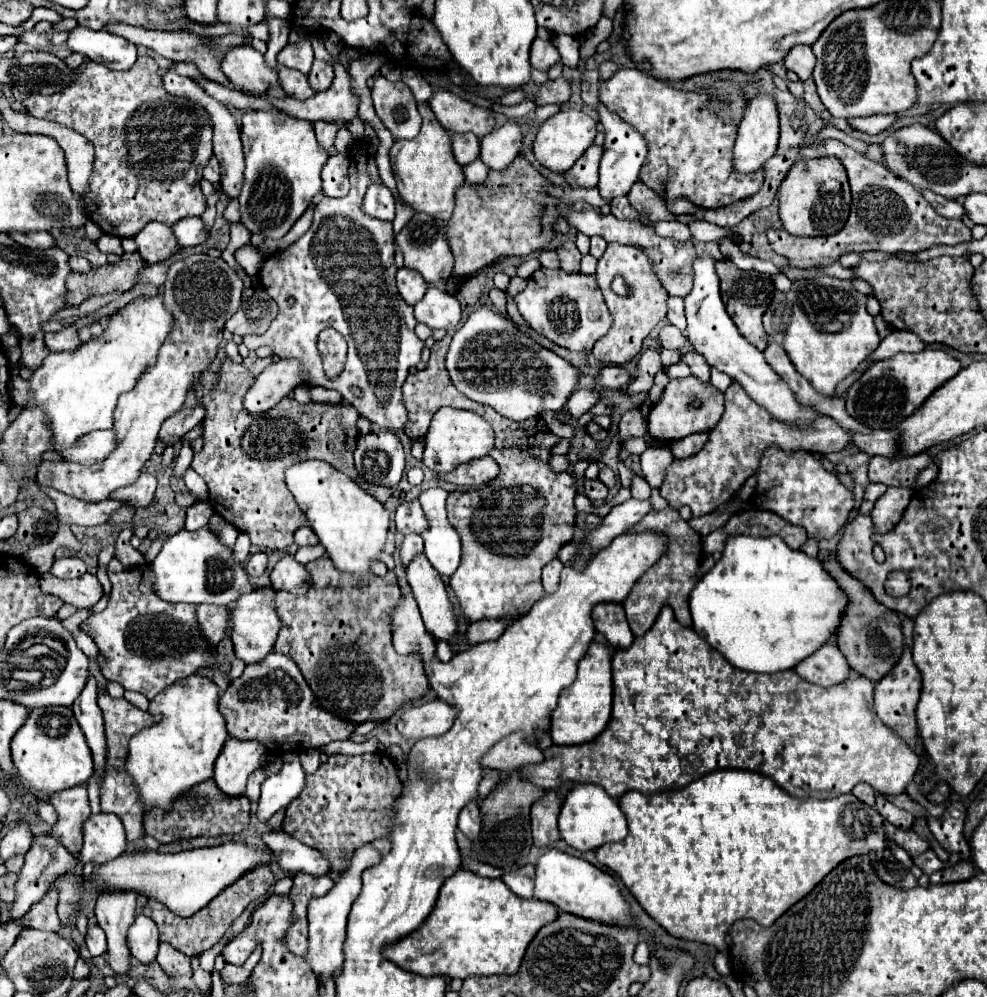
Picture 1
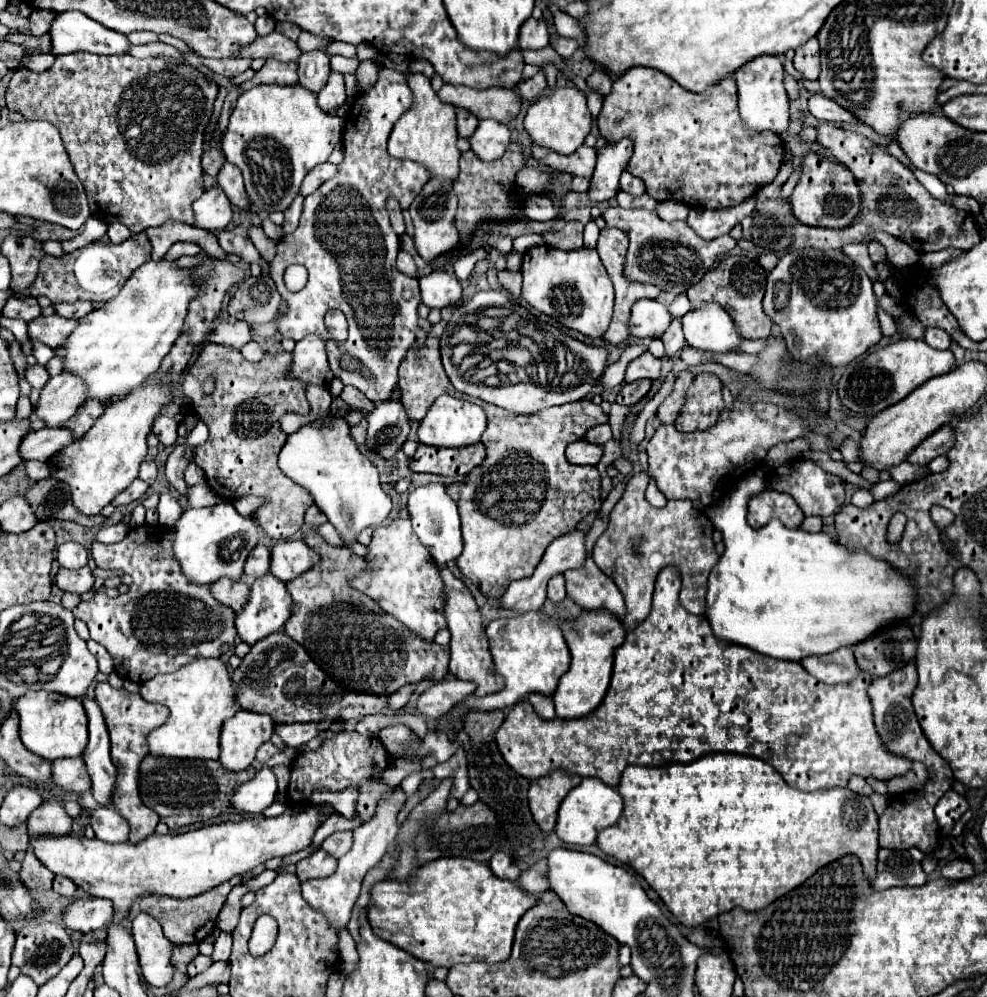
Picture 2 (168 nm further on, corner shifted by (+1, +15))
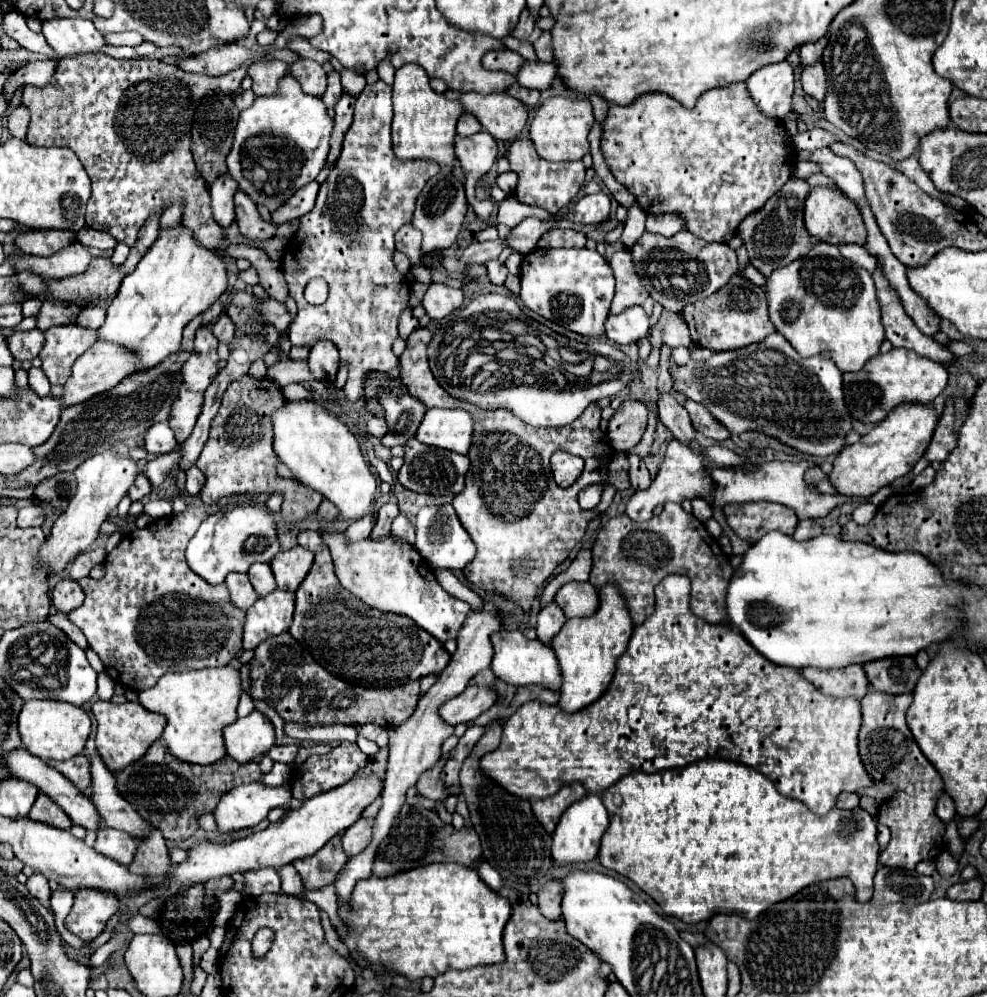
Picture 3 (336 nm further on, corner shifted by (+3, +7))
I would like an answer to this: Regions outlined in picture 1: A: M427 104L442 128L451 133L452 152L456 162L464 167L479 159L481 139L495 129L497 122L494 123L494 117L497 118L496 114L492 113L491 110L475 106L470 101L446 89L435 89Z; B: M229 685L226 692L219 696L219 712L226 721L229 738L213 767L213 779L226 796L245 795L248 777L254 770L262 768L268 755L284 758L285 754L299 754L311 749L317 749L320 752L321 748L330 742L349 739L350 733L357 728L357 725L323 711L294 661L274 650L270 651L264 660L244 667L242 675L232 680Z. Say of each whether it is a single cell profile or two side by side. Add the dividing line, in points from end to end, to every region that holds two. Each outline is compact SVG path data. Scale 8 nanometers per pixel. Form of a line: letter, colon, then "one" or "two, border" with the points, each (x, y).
A: two, border (451, 133), (470, 132), (480, 139)
B: two, border (229, 737), (255, 739), (261, 743), (269, 754)

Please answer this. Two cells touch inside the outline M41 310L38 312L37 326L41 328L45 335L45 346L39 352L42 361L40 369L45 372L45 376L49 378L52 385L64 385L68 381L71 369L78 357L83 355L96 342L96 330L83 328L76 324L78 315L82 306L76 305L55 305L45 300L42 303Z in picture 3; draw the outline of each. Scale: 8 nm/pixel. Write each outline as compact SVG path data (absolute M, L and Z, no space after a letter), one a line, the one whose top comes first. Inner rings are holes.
M45 300L42 304L41 310L36 316L36 328L41 328L43 332L56 326L76 324L82 308L82 306L76 305L55 305Z
M69 324L47 329L44 335L45 346L39 352L40 369L49 378L51 386L64 385L78 357L96 342L96 330Z

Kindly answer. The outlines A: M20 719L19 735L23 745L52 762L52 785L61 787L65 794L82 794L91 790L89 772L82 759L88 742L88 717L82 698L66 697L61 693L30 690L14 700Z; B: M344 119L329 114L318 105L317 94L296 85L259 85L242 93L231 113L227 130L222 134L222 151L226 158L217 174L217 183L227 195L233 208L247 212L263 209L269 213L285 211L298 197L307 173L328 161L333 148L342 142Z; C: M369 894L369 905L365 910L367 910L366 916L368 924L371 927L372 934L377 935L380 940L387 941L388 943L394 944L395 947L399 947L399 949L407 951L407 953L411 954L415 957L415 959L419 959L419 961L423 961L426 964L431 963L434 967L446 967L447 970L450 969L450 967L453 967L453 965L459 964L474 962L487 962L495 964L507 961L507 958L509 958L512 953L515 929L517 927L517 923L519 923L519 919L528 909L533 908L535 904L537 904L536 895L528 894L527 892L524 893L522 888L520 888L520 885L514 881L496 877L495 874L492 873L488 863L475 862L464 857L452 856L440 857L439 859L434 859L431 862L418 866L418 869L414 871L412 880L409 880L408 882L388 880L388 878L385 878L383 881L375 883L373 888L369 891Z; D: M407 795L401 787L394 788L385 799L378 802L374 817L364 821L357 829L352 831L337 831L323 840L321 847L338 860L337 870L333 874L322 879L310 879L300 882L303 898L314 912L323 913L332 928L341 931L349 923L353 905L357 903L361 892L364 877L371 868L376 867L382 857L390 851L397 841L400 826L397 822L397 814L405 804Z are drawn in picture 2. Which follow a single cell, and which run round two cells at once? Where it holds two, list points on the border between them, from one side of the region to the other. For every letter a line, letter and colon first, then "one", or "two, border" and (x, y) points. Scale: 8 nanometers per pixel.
A: two, border (81, 756), (65, 756), (52, 762)
B: two, border (226, 162), (231, 162), (239, 170), (247, 199), (253, 208)
C: one
D: two, border (353, 830), (353, 842), (349, 850), (338, 860)

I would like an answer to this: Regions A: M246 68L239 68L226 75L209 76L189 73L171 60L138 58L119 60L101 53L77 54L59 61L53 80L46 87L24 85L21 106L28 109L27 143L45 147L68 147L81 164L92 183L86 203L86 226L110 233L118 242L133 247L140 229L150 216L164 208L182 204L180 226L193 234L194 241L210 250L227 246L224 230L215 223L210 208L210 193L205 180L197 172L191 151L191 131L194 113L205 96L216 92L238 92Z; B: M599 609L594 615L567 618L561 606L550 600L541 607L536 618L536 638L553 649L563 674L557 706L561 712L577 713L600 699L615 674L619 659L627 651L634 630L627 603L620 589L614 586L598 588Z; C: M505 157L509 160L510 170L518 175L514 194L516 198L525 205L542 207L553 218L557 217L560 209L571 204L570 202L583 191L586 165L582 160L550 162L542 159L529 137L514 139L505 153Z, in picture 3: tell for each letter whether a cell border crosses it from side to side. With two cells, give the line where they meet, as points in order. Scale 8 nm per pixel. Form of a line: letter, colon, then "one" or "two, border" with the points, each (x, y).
A: one
B: two, border (567, 618), (549, 640), (550, 644)
C: one

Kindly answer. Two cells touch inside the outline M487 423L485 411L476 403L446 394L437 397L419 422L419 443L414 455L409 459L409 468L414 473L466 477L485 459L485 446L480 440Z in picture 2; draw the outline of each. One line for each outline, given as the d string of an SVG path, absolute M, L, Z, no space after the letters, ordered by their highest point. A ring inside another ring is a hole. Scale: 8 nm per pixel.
M445 394L437 397L431 408L427 410L425 417L419 422L417 433L419 442L424 445L440 448L468 447L480 443L487 423L485 411L479 405Z
M418 443L417 450L409 459L414 473L427 473L444 477L466 477L485 459L483 443L468 447L440 448Z

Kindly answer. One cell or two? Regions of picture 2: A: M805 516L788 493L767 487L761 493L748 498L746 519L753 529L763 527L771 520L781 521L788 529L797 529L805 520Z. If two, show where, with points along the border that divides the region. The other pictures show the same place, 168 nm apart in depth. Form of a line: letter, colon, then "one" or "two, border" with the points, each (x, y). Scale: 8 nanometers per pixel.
A: one

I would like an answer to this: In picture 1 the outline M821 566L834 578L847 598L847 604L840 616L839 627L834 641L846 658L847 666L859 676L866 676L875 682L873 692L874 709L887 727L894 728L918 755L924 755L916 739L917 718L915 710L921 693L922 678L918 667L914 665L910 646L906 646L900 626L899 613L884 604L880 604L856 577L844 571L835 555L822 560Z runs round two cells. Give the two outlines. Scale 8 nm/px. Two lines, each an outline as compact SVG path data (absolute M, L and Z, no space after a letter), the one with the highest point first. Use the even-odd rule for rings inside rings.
M835 555L830 556L828 560L822 560L821 566L834 578L847 598L834 641L846 658L851 671L859 676L866 676L876 683L892 670L905 645L899 613L880 604L860 580L856 580L856 577L844 571Z
M903 646L902 654L898 662L894 665L892 670L888 672L887 676L875 683L873 692L874 709L878 717L883 720L887 727L894 728L897 735L902 736L911 748L915 750L918 755L924 755L922 747L919 747L916 739L917 718L915 710L919 702L921 693L922 678L918 667L914 665L913 654L910 646Z

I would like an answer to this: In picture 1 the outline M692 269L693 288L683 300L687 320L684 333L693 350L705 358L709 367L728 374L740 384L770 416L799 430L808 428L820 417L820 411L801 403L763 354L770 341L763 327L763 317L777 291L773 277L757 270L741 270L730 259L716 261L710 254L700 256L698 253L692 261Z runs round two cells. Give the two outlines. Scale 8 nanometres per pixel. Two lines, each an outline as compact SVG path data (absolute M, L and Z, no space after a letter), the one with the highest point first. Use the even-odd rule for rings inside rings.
M699 253L692 261L693 288L686 297L683 297L687 320L685 336L693 350L705 358L709 367L728 374L731 380L740 384L748 396L765 408L770 416L799 430L808 428L820 417L820 411L814 406L801 403L784 379L768 364L763 351L758 350L740 334L738 327L726 312L720 290L720 278L715 270L716 262L710 254L700 256Z
M730 259L717 261L715 270L720 278L720 290L726 312L732 318L744 339L748 340L758 350L763 351L770 341L768 333L763 327L763 317L772 302L774 293L777 291L773 284L773 277L757 270L741 270Z

